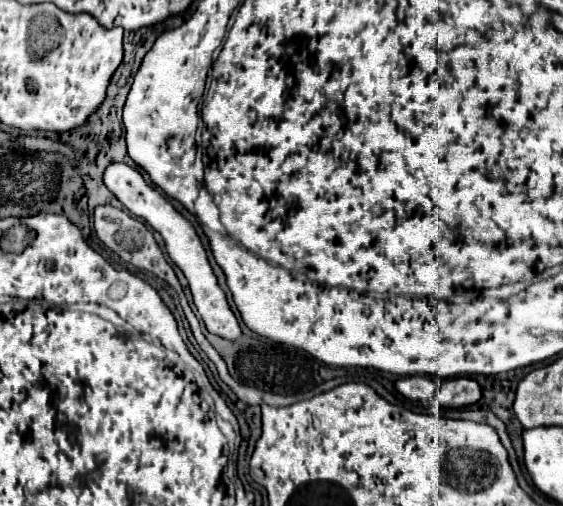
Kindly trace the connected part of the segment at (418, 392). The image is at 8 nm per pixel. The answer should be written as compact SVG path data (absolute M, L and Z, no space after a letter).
M408 376L408 378L398 378L394 382L394 388L408 400L430 400L436 392L436 384L428 376Z

